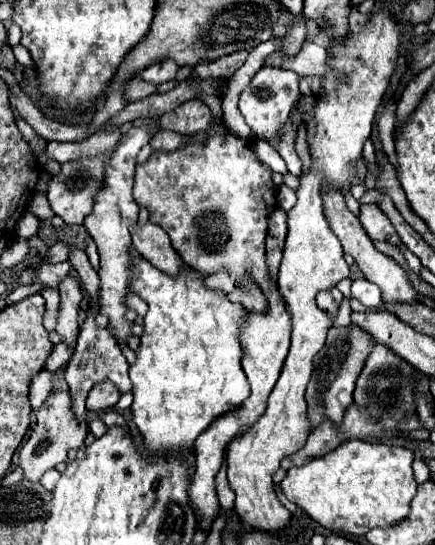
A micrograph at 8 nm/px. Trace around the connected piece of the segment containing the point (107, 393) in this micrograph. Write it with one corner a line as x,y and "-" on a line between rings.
103,382
93,386
93,390
87,396
87,410
97,412
97,410
107,410
113,408
119,400
119,392
115,390
115,386
111,382

